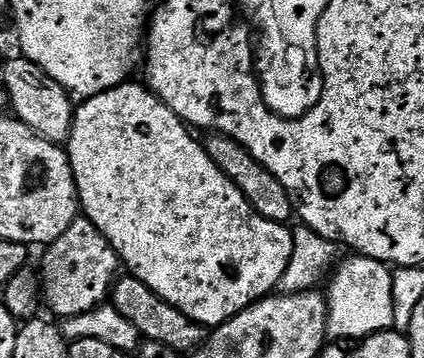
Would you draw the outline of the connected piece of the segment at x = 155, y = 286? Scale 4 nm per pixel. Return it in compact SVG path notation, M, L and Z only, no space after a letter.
M134 83L121 84L119 88L113 88L104 94L96 94L91 100L81 101L77 105L74 125L68 141L68 151L70 165L74 171L74 181L78 187L78 202L81 211L85 219L93 222L96 230L100 230L100 234L108 238L108 242L116 250L119 261L129 275L144 282L144 286L148 286L157 296L164 298L184 314L188 314L188 318L192 318L198 324L203 326L223 324L225 320L231 320L233 316L243 312L249 304L254 304L263 296L271 295L278 288L280 278L284 278L284 270L288 270L288 262L292 258L293 231L287 225L277 224L256 214L248 198L244 198L244 194L230 181L228 174L224 174L224 170L220 170L220 166L216 166L216 162L208 158L205 143L201 139L197 140L193 136L195 133L159 96L155 96L149 87Z

